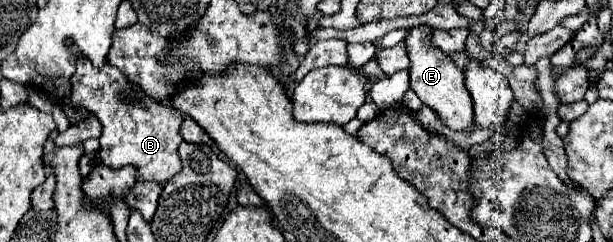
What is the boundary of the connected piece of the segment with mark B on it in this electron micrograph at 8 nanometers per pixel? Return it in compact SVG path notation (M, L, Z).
M77 57L77 71L71 81L71 101L93 111L103 125L103 135L99 137L99 161L113 169L135 165L139 169L139 181L165 183L181 171L177 147L183 143L179 127L185 117L173 107L145 99L141 89L133 89L133 93L129 93L129 103L123 101L119 93L127 87L129 81L125 81L125 75L117 67L105 63L103 69L97 69L97 65L85 61L85 57Z

